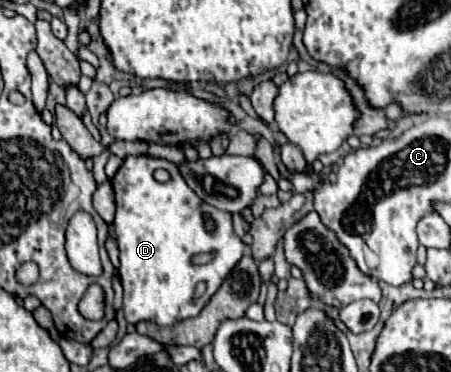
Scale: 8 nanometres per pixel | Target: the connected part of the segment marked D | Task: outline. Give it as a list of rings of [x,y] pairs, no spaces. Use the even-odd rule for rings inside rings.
[[[149,155],[125,157],[123,165],[111,179],[111,185],[116,203],[113,231],[121,261],[119,277],[123,283],[122,311],[125,319],[129,323],[155,321],[159,325],[173,325],[187,317],[195,317],[243,257],[245,245],[233,233],[231,215],[201,201],[193,189],[189,189],[179,169],[165,159],[153,159]],[[155,169],[167,169],[170,180],[167,183],[155,181]],[[201,213],[213,215],[217,223],[213,233],[205,231]],[[211,249],[217,251],[217,257],[211,263],[201,267],[189,263],[193,255]],[[199,279],[207,285],[207,291],[193,303]]]

